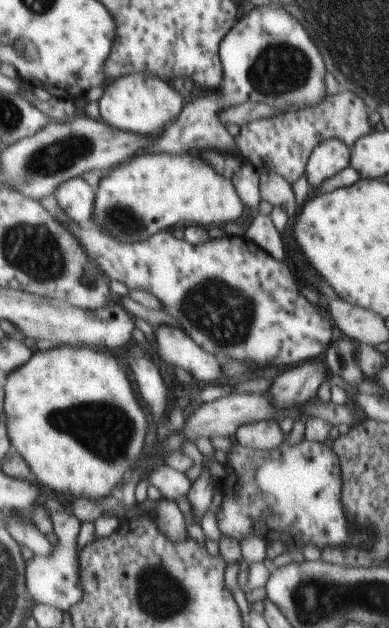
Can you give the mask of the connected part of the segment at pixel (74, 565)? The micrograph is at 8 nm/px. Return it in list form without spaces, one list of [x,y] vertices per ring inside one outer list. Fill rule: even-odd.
[[[51,511],[54,534],[58,539],[51,550],[51,556],[33,557],[26,564],[26,587],[34,604],[47,604],[67,612],[86,596],[85,566],[79,553],[79,534],[81,534],[81,520],[65,512]],[[61,512],[61,514],[59,514]]]

